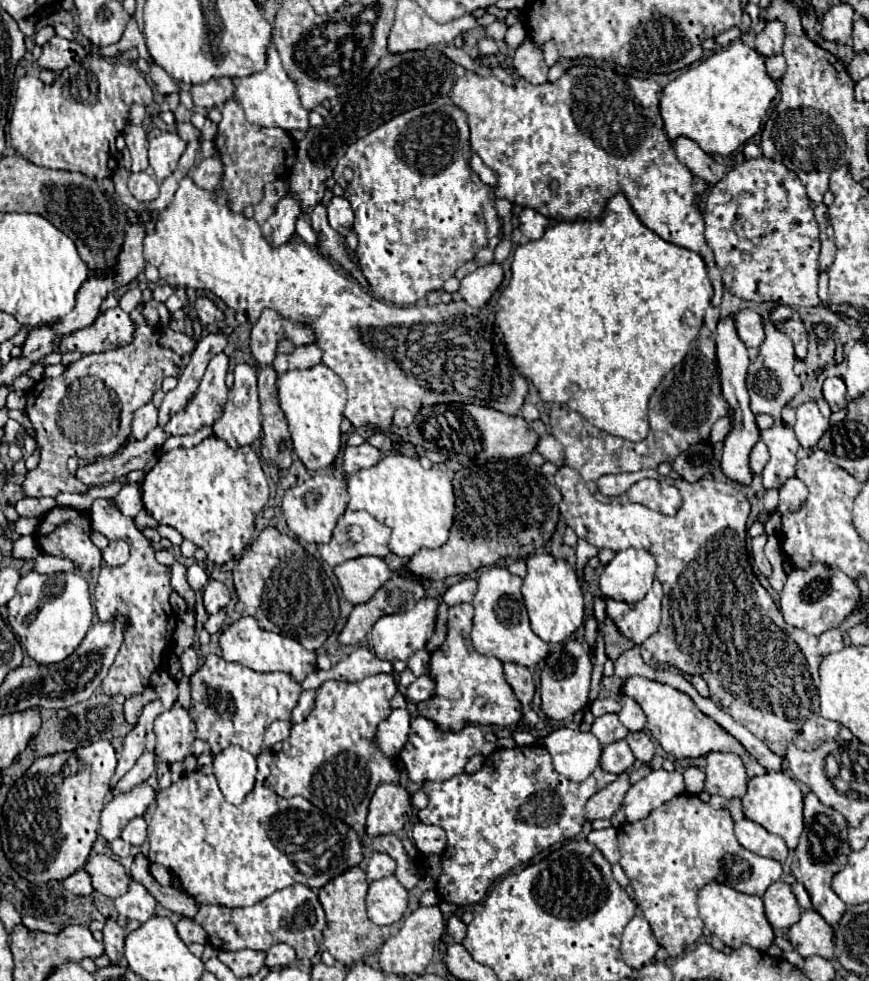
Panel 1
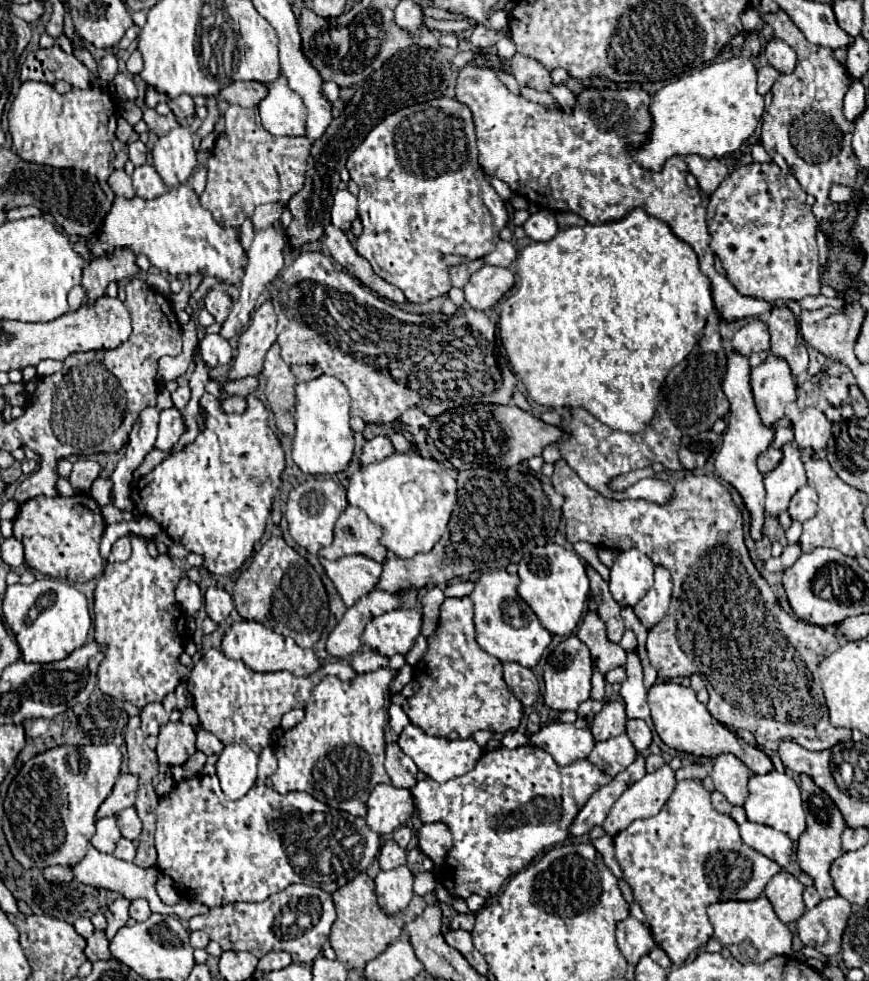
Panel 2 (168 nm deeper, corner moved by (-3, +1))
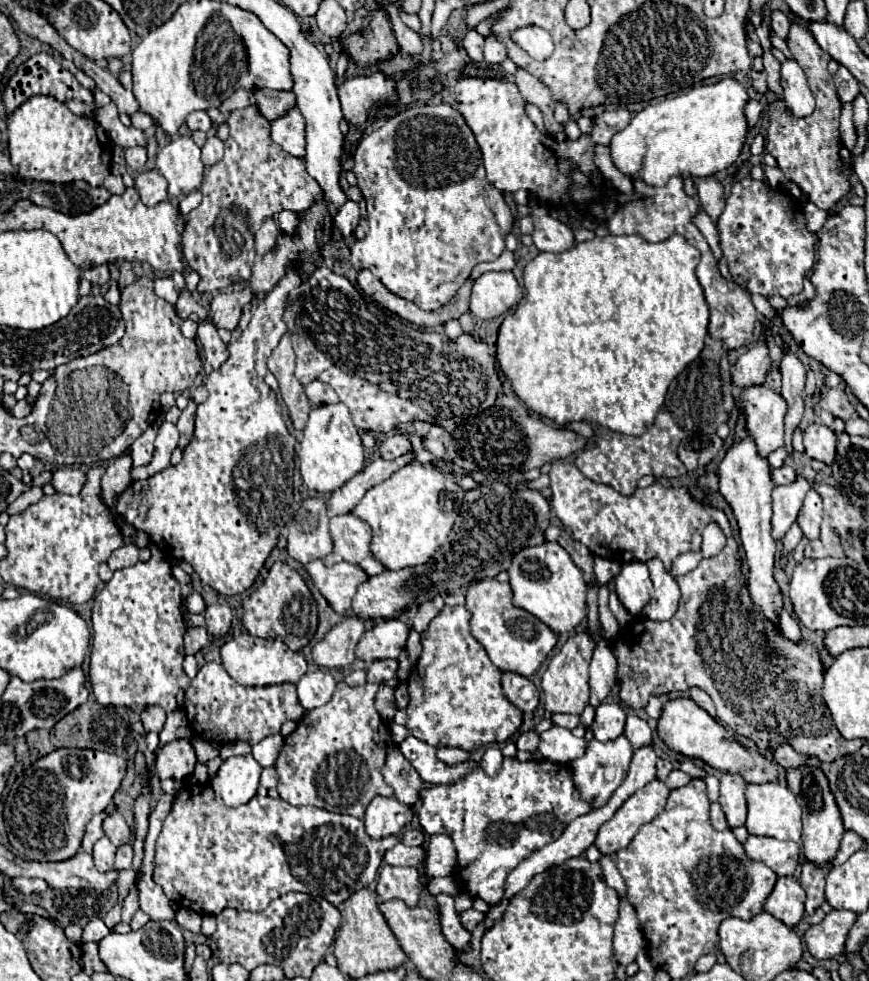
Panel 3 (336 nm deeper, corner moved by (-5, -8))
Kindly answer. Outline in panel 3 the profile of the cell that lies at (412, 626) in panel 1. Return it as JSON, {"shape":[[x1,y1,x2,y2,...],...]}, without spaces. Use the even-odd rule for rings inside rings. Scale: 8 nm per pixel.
{"shape":[[383,620,369,628,355,648,355,656,365,662,397,658,405,648,409,628,401,620]]}

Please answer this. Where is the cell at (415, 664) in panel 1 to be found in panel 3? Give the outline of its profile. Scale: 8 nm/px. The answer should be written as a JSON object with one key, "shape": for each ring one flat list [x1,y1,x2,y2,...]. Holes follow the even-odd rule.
{"shape":[[411,630,409,638,407,638,407,654,409,654,411,664,415,664,419,654,421,654,421,640,419,640,419,634,415,630]]}

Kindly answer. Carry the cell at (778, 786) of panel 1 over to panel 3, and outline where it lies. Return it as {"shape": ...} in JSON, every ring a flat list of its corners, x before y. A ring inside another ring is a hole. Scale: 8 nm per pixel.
{"shape":[[747,784,747,806,749,816,745,828,755,836,773,836,777,840,801,842,801,806,795,800,795,794,781,784]]}

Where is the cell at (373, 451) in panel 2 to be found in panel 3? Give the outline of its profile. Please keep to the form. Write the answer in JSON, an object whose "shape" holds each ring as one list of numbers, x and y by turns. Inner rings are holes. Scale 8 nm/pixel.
{"shape":[[395,434,395,436,387,438,387,440,379,446,379,450,381,450,381,456,383,456,385,460,393,460,393,458,409,452,409,450,411,450,411,442,409,442,409,438,403,436,403,434]]}

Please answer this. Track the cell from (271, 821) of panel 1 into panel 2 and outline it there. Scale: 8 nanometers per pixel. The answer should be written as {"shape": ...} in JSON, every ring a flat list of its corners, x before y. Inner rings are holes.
{"shape":[[201,775,201,777,191,777,191,779,185,779,181,783,175,785,175,789,161,797,159,805,157,805,157,831,155,831,155,849,157,849,157,867,161,873,169,875,173,881,175,881,175,889,177,893,181,895,181,899,189,899,189,901,199,901,207,907,217,907,217,905,227,905,227,903,235,903,235,901,251,901,251,903,259,903,259,901,265,901,269,895,277,893,277,891,283,891,285,887,293,885,293,883,303,883,303,885,311,885,311,887,319,887,327,893,333,893,335,889,339,889,341,885,345,885,347,881,351,881,353,877,357,877,359,873,363,873,371,861,375,859,377,851,379,851,379,835,373,833,365,819,361,817,353,817,345,811,337,811,337,809,331,809,327,807,325,803,313,799,309,793,299,793,299,791,293,791,293,793,287,793,287,795,281,795,277,793,275,789,267,787,267,785,255,785,249,789,249,793,243,797,243,799,237,799,237,801,231,801,223,795,219,783,215,779,211,779,209,775]]}

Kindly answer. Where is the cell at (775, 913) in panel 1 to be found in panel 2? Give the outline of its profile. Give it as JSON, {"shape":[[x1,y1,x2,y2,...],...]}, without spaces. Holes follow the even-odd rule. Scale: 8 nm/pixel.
{"shape":[[787,871,777,873,765,887,765,897,771,901,777,917,783,923,793,923,803,915,805,903,801,893,803,885]]}

